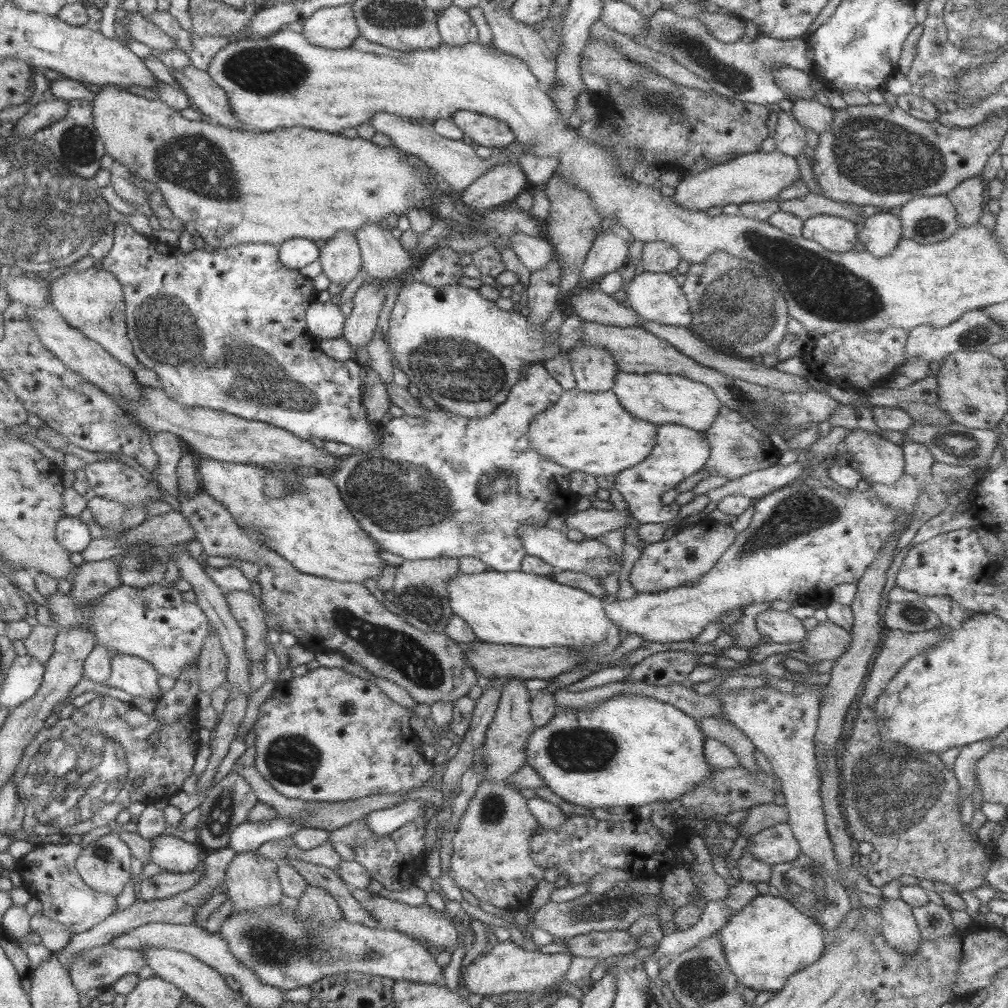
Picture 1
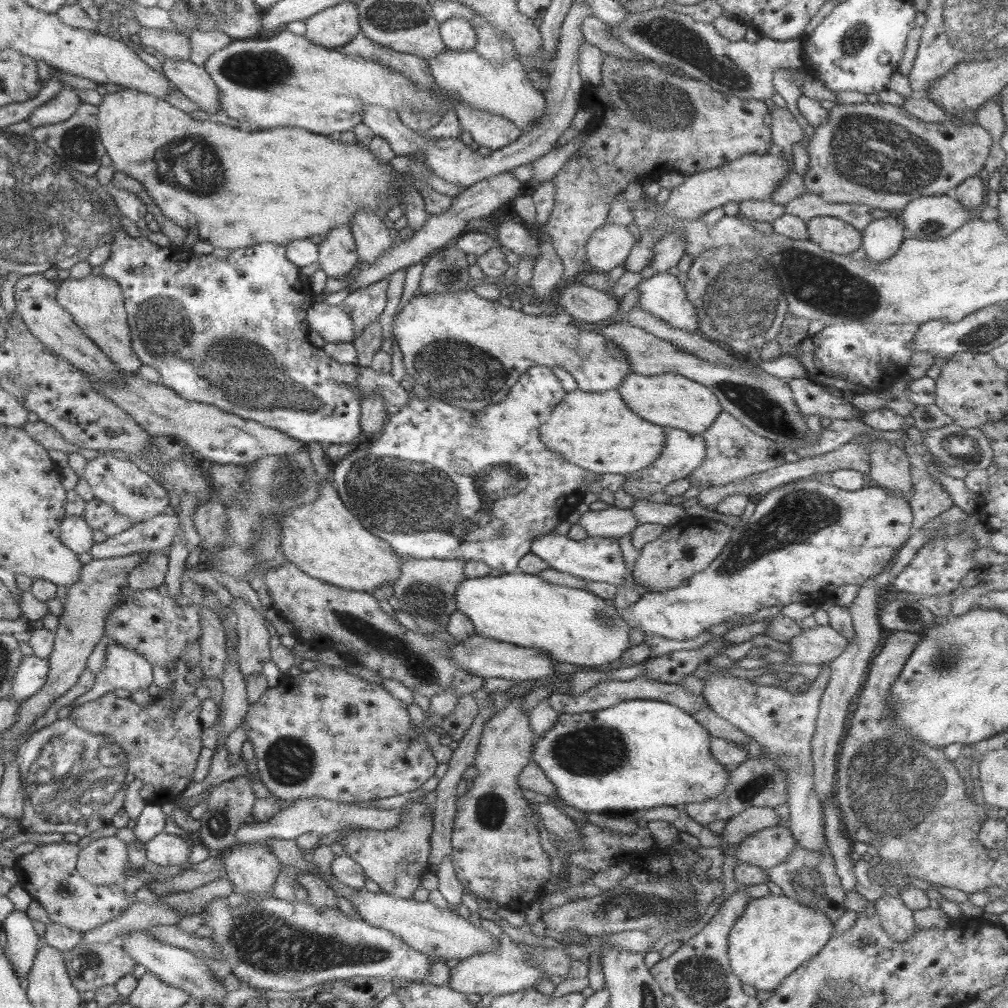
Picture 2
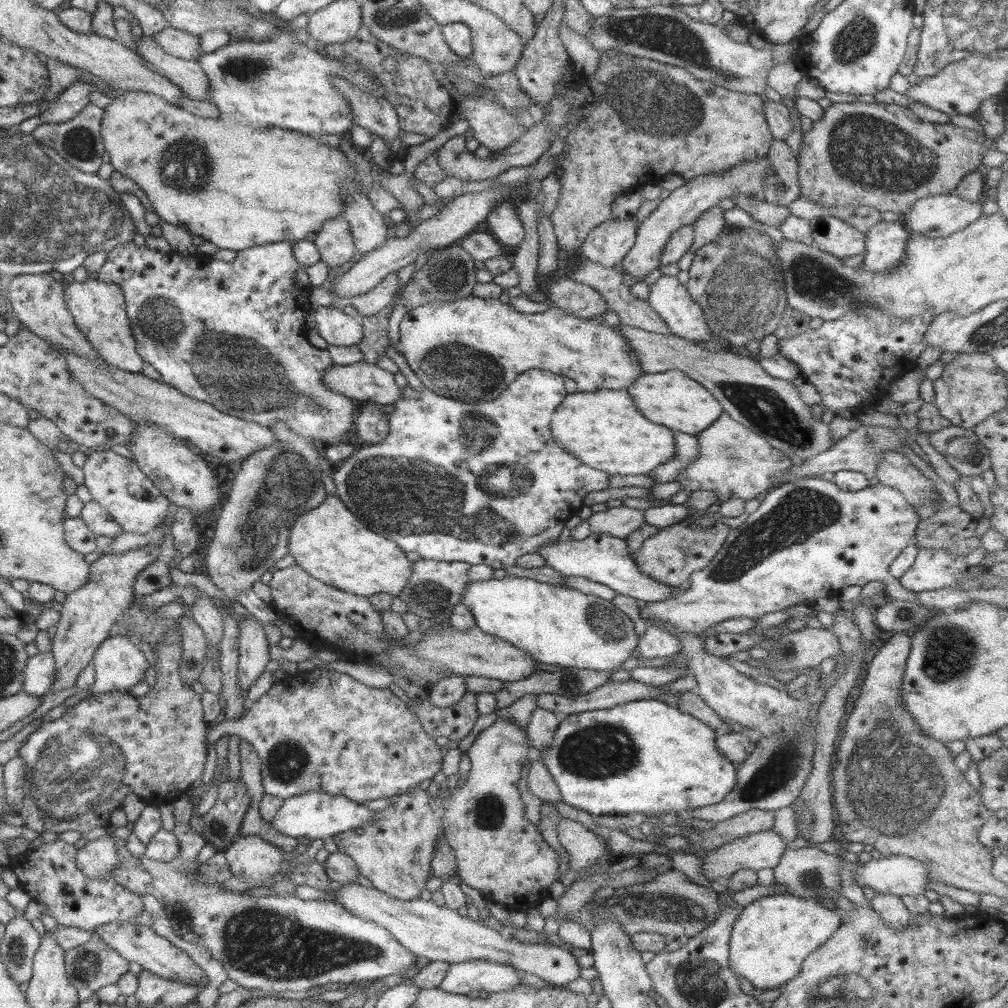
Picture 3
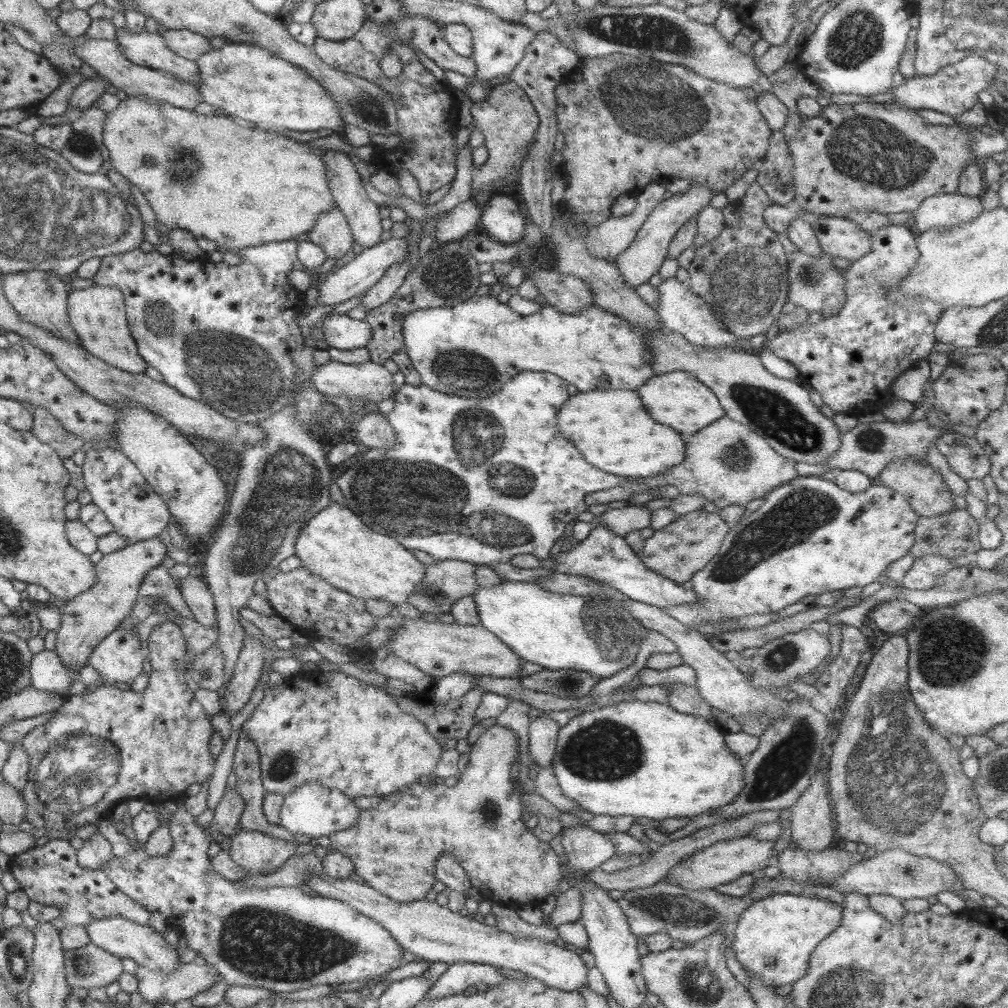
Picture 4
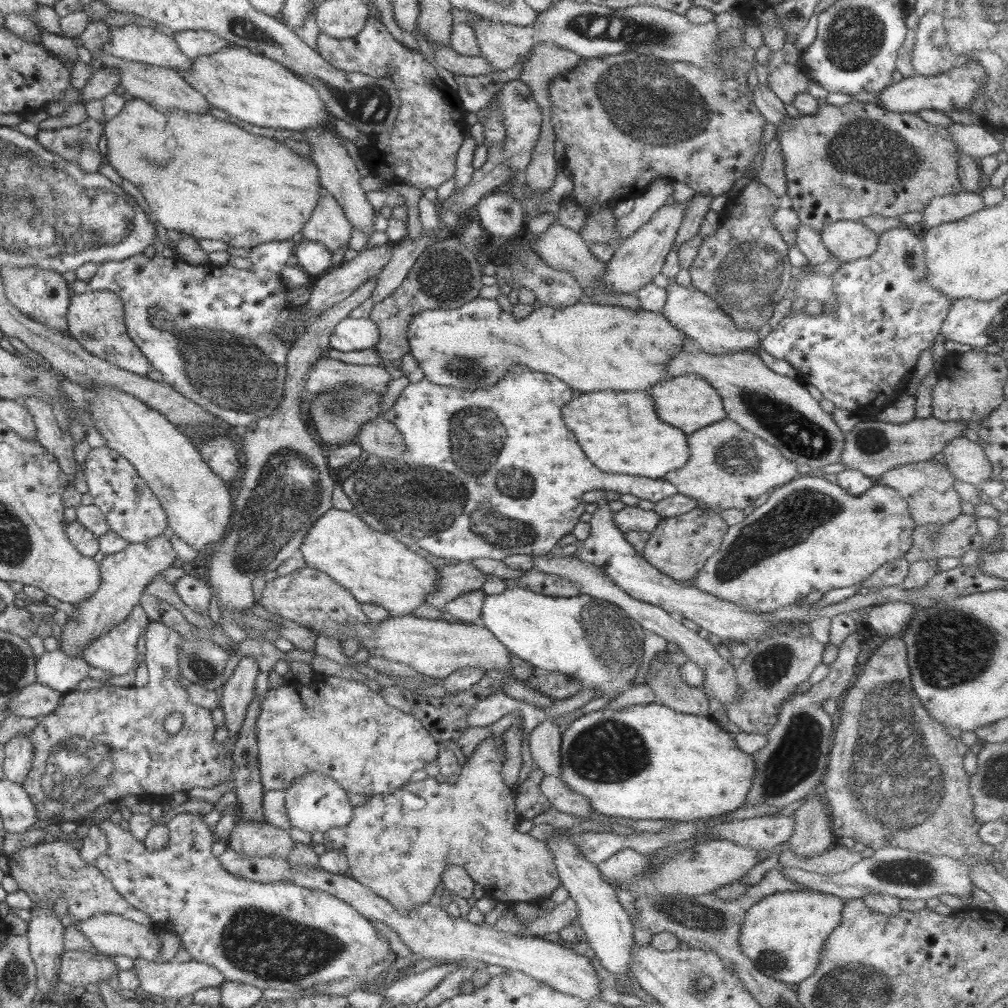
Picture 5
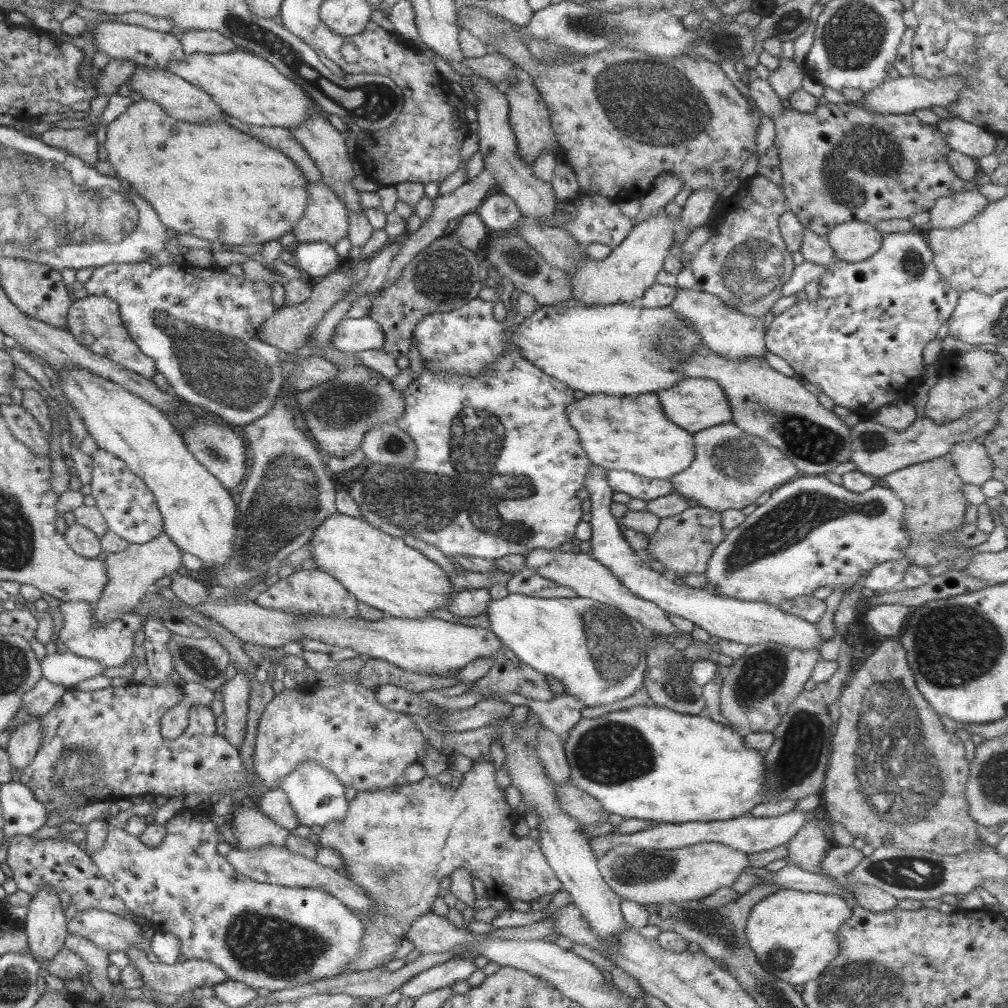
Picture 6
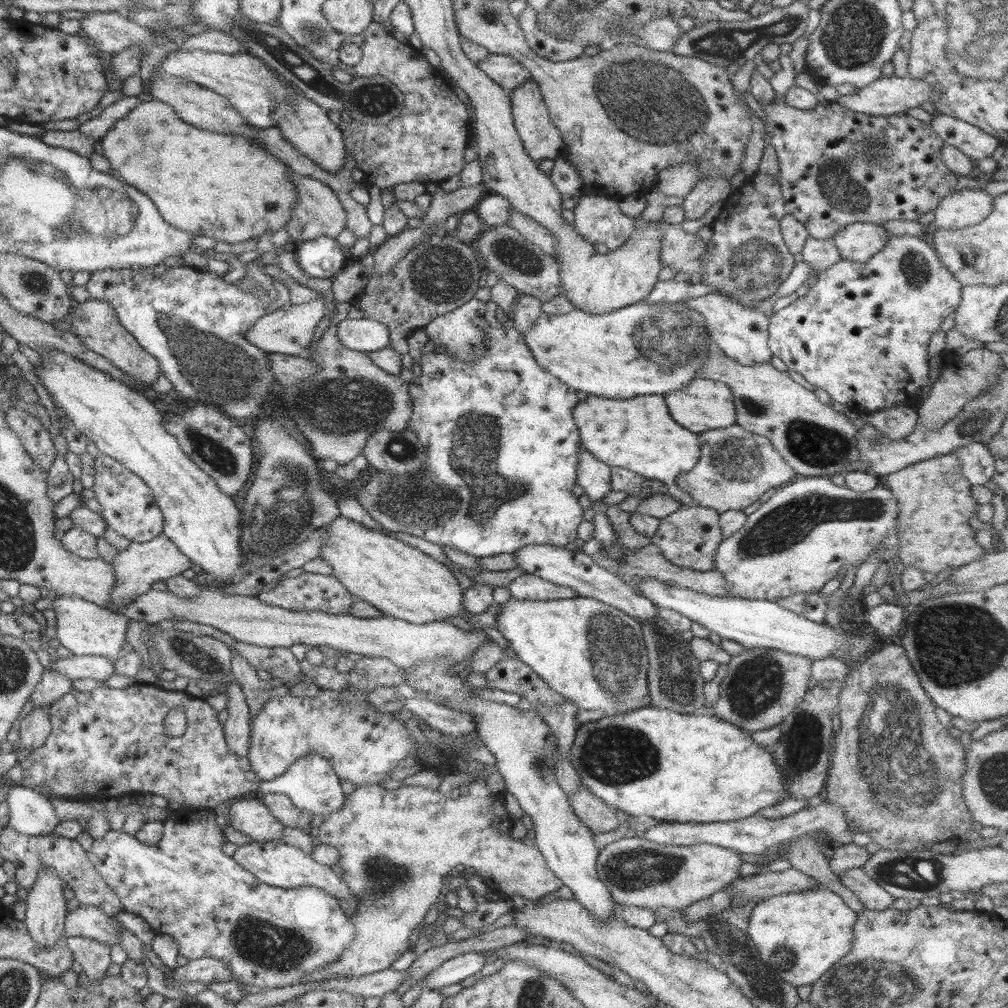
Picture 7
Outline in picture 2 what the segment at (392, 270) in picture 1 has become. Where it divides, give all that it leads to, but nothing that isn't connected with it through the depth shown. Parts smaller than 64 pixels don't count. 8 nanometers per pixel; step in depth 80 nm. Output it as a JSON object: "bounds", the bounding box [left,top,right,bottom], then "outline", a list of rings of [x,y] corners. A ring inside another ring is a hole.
{"bounds":[349,209,396,265],"outline":[[[358,209],[349,227],[362,263],[373,265],[396,242],[390,237],[389,228],[382,219],[370,209]]]}

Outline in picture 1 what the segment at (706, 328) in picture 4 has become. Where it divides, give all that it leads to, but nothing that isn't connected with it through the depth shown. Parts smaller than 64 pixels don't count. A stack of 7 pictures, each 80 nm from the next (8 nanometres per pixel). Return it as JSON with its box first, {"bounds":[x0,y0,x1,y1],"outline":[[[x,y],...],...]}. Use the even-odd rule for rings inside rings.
{"bounds":[623,270,692,328],"outline":[[[643,270],[636,273],[634,279],[629,283],[623,283],[623,287],[628,298],[625,304],[634,309],[640,317],[665,325],[690,328],[692,315],[686,295],[670,273],[654,273]]]}

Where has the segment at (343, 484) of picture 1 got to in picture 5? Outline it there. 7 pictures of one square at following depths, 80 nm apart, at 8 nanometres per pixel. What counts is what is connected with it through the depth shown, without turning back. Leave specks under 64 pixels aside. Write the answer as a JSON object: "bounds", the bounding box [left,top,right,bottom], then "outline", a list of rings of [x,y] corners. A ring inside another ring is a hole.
{"bounds":[342,365,677,562],"outline":[[[524,365],[511,366],[494,386],[490,386],[490,388],[476,388],[474,392],[458,390],[458,388],[452,388],[452,386],[436,386],[426,377],[422,378],[420,382],[410,382],[404,388],[404,391],[400,394],[392,408],[382,413],[382,417],[392,422],[398,428],[398,432],[404,437],[406,451],[398,459],[384,459],[374,455],[364,457],[358,470],[342,483],[346,496],[350,498],[352,506],[354,506],[352,512],[356,513],[373,530],[378,530],[378,532],[397,538],[398,541],[402,541],[408,548],[414,550],[416,548],[423,548],[436,557],[446,559],[447,562],[471,561],[477,558],[491,558],[492,560],[503,561],[506,556],[511,554],[528,554],[535,557],[536,555],[548,555],[556,552],[558,541],[572,533],[574,526],[580,521],[580,517],[585,512],[585,502],[582,500],[584,492],[598,489],[612,490],[612,492],[618,492],[619,494],[630,493],[632,496],[638,496],[642,500],[650,500],[654,503],[663,498],[671,497],[677,492],[677,488],[664,479],[602,472],[596,466],[592,466],[586,460],[582,448],[576,444],[577,438],[574,438],[574,434],[570,430],[566,430],[566,424],[564,424],[564,420],[560,416],[562,406],[566,405],[573,398],[572,390],[568,384],[564,383],[560,378],[556,378],[553,374],[541,373]],[[504,438],[508,438],[508,440],[504,440]],[[498,440],[504,442],[502,450],[498,450]],[[506,472],[512,472],[512,476],[506,474]]]}

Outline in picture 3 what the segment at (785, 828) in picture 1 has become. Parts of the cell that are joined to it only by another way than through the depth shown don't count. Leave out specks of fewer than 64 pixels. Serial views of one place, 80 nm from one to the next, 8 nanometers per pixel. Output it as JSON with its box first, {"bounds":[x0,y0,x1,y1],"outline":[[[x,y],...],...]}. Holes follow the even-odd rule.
{"bounds":[701,828,788,882],"outline":[[[773,828],[770,830],[762,830],[752,834],[734,839],[732,842],[723,844],[718,848],[707,851],[701,858],[702,874],[708,881],[726,882],[734,873],[742,868],[752,868],[759,871],[762,868],[774,868],[780,863],[782,854],[788,849],[788,842],[783,839]]]}

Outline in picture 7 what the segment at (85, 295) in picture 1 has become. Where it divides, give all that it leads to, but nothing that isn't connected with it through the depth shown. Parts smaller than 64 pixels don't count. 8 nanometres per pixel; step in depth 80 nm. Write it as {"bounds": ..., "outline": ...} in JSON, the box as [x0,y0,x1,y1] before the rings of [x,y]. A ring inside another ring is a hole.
{"bounds":[68,298,161,387],"outline":[[[90,298],[86,302],[75,303],[68,314],[68,321],[71,324],[71,332],[80,339],[80,342],[84,343],[84,346],[107,358],[122,372],[148,387],[157,382],[158,375],[161,373],[158,359],[154,358],[152,353],[144,350],[136,337],[125,330],[119,323],[115,308],[109,302]]]}

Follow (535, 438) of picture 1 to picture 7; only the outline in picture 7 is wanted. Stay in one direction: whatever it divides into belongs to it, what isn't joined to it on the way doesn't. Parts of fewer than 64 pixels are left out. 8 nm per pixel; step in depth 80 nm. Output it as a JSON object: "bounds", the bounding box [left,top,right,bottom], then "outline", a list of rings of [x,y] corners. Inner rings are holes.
{"bounds":[574,394,700,506],"outline":[[[650,394],[650,396],[636,396],[630,400],[610,400],[610,398],[588,395],[584,402],[580,402],[574,408],[574,420],[576,420],[576,426],[580,428],[581,447],[592,452],[598,460],[606,462],[608,466],[628,468],[643,477],[662,481],[668,494],[674,499],[679,500],[685,506],[696,504],[688,492],[684,492],[676,484],[676,477],[680,473],[694,469],[694,465],[698,463],[698,459],[700,459],[699,434],[686,430],[672,420],[672,416],[666,408],[664,396]]]}

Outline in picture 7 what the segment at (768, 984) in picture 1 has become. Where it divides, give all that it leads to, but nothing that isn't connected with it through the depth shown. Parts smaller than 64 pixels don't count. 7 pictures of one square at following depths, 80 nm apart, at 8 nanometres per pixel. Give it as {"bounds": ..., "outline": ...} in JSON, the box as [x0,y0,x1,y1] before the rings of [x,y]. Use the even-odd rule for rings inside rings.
{"bounds":[747,886,857,987],"outline":[[[820,886],[820,888],[780,894],[760,901],[749,917],[747,934],[756,944],[762,962],[774,974],[795,987],[808,986],[814,984],[821,975],[836,964],[836,961],[852,951],[856,919],[857,914],[846,906],[838,894]]]}

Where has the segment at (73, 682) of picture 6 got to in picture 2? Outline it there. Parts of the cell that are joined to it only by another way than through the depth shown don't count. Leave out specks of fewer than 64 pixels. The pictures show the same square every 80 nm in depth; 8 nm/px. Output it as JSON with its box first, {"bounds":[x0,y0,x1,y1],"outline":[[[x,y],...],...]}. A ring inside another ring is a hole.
{"bounds":[6,655,48,702],"outline":[[[26,655],[12,679],[12,688],[6,699],[22,702],[36,694],[47,681],[48,662],[36,655]]]}

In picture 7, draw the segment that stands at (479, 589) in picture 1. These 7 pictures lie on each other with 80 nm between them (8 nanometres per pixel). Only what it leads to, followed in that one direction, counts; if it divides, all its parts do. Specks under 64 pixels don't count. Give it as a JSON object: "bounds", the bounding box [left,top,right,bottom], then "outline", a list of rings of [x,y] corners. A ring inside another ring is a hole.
{"bounds":[494,596,649,716],"outline":[[[582,596],[556,600],[518,600],[511,597],[502,605],[494,626],[509,641],[517,659],[530,667],[565,700],[575,702],[580,709],[601,710],[605,716],[649,705],[649,658],[640,623],[634,617],[598,599]]]}

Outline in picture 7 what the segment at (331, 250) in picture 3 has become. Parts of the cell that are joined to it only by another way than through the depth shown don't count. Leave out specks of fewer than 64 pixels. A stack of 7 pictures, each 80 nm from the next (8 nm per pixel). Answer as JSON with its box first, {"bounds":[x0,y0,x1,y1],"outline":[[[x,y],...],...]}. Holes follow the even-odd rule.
{"bounds":[285,172,347,241],"outline":[[[294,172],[291,174],[291,181],[298,195],[290,220],[285,226],[287,238],[307,241],[326,235],[335,239],[342,230],[347,228],[346,211],[337,195],[325,183]]]}

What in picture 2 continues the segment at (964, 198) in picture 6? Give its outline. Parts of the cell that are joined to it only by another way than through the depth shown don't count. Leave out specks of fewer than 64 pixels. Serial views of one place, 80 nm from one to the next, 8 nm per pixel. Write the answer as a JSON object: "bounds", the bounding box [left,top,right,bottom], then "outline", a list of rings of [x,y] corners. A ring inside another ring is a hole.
{"bounds":[900,195,980,240],"outline":[[[951,195],[916,198],[900,212],[906,236],[922,240],[944,239],[965,222],[980,216],[978,211],[969,211]]]}

